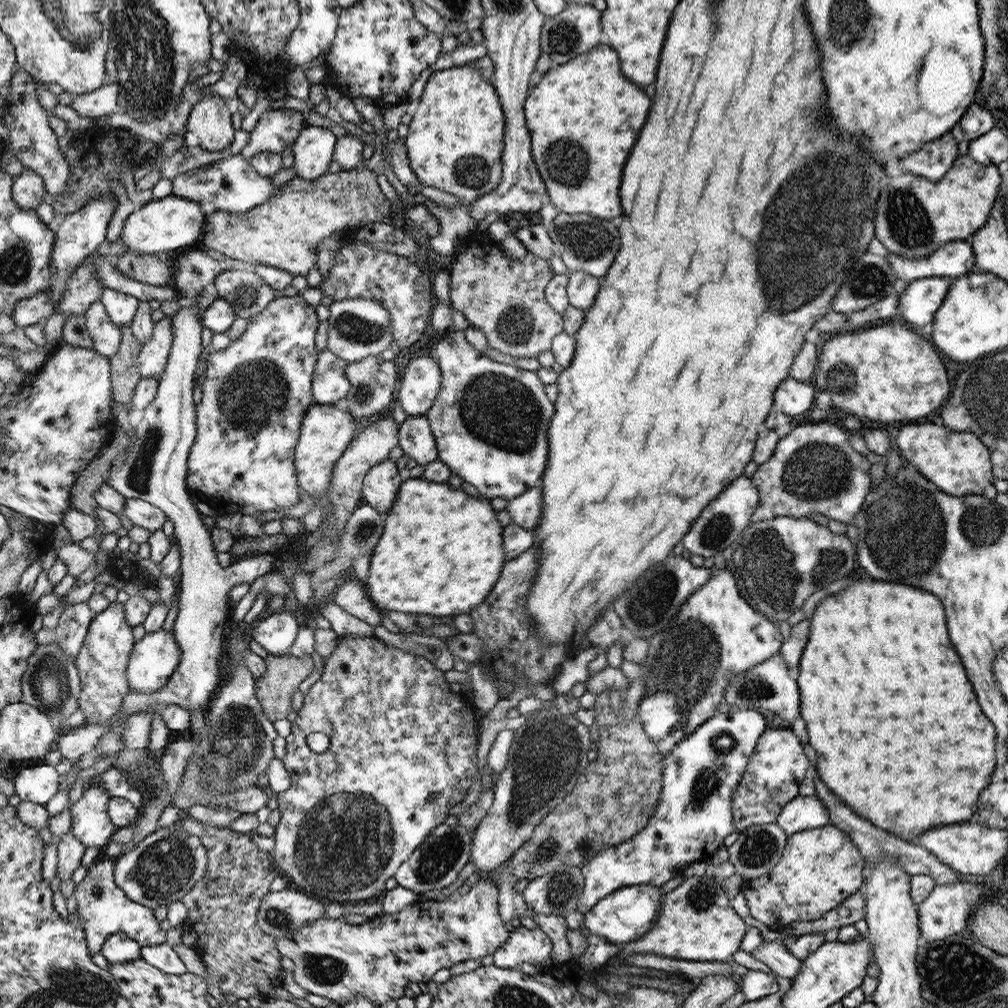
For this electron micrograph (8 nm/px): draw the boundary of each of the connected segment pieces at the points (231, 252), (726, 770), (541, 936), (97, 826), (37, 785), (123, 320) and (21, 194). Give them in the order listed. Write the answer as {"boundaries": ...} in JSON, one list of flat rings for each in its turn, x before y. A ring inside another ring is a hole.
{"boundaries":[[[359,166,350,171,342,170,340,173,326,172,323,176,313,180,295,177,284,186,278,187,266,203,260,204,244,214,216,211,205,216,204,232,200,243,208,253,216,254,222,258,228,257,256,265,274,266,274,268,286,270,293,276,307,277,308,272,316,264,318,244,322,240,333,237,334,233,342,233,342,231,349,237,359,227,382,222,388,214,390,214,390,202,380,192,376,174]],[[732,709,728,714,718,714,706,719,696,732,684,737,666,755,665,768,663,769,663,781,658,812,650,818,648,826,645,826,630,840,622,841,614,846,607,846,598,854,581,866,581,873,585,878,583,891,579,896,576,910,587,913,605,896,620,891,621,888,632,885,649,884,660,887,672,880,678,874,683,874,686,862,701,861,710,852,722,846,724,838,735,830,733,825,733,794,741,783,745,774,751,754,760,738,766,731,766,720,758,711]],[[537,925,532,928,512,929,509,940,493,952,494,965,500,968,520,969,524,962,540,964,551,958,553,942]],[[91,784,86,786,82,798,70,806,71,831,86,848,97,846,102,849,118,829,108,816,110,800,106,789]],[[43,764,21,769,14,778,17,802,45,805,59,792,60,775,55,766]],[[104,287,100,302,105,306,110,321,119,328,130,326,134,317,137,316,138,299,135,296,130,296,129,293]],[[24,170,14,180,14,201,18,207,36,210,42,201,49,200,44,190,42,178,32,171]]]}

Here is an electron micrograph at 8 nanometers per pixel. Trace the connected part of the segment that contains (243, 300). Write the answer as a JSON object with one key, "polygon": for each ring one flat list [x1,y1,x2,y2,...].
{"polygon":[[227,270,214,283,219,298,227,300,236,317,243,319,260,315,274,300,274,290,250,271]]}

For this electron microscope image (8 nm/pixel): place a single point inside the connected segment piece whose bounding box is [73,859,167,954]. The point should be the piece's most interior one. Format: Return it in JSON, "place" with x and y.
{"place":[104,909]}

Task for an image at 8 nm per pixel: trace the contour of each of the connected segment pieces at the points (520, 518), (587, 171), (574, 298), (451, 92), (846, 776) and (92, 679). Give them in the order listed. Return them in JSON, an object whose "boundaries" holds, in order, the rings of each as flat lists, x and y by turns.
{"boundaries":[[[531,488,525,494,508,501,508,514,511,516,512,524,518,524,526,530,532,530,541,522,544,508,542,504,542,490,540,488]],[[598,46,570,64,560,64,544,74,527,98,526,124,534,136,534,160,542,170,550,203,570,215,624,216,618,196,622,168,652,102,620,72,618,54,610,46]],[[577,270,569,274,567,297,570,306,586,312,595,302,601,285,601,279]],[[465,63,461,66,433,71,424,87,419,106,410,121,407,137,404,138,409,165,414,174,416,174,416,177,418,177,420,183,447,192,447,194,454,195,454,197,458,197,464,204,473,204,476,200,481,199,482,196,489,195,489,192,492,192,492,190,495,190,495,188,500,185,504,168,502,146,505,146,505,142,502,142,502,138,505,138,506,126,505,111,502,108,501,99,498,96,497,89,494,88,490,79,487,80,482,73,479,73,479,70,475,67,474,63]],[[861,578,857,580,858,582,854,582,850,588,834,596,828,596,824,602,818,604,816,612,813,613,810,638,800,660,800,678,798,678,800,714,806,722,810,746,816,748,816,754,818,754,816,768,826,787,836,796,840,796,840,800,844,800,844,804,848,804,858,816,869,820,874,826,892,835,912,842,931,828,971,822,972,815,977,809,976,800,980,792,990,784,990,776,996,766,994,726,982,714,982,708,978,706,972,684,966,678,964,666,950,644,942,602,930,592,922,592,918,588,910,588,904,584,878,582,878,580,862,582]],[[114,602,108,605,106,610,95,615,90,623,85,642,80,653,76,656,78,667,82,668,82,714,86,717,89,725,103,725,112,718,128,696,128,682,126,670,129,667,129,659,132,655,132,648,135,648,132,628,125,619,125,605]]]}

